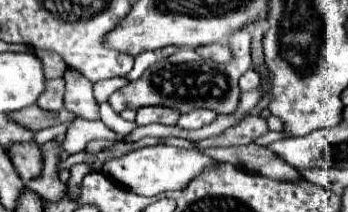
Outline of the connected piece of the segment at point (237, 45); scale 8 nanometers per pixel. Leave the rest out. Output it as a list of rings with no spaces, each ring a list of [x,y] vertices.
[[[241,29],[229,37],[231,49],[233,49],[233,63],[221,65],[213,61],[201,59],[195,49],[179,49],[169,59],[157,61],[153,67],[149,67],[141,79],[129,81],[125,87],[115,91],[107,103],[113,107],[115,113],[121,113],[123,109],[139,109],[145,105],[169,105],[177,107],[181,113],[197,109],[197,107],[213,107],[217,113],[233,113],[239,103],[239,77],[251,67],[251,33],[249,29]]]

